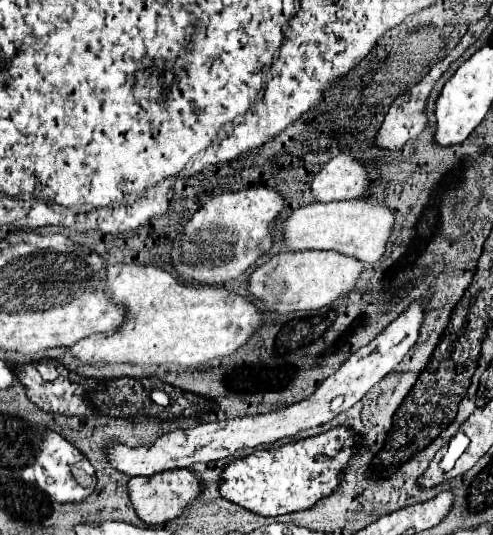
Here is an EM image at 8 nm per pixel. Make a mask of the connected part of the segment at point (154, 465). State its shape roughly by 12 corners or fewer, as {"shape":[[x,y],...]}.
{"shape":[[422,303],[284,409],[108,443],[130,477],[188,469],[332,421],[412,349]]}

